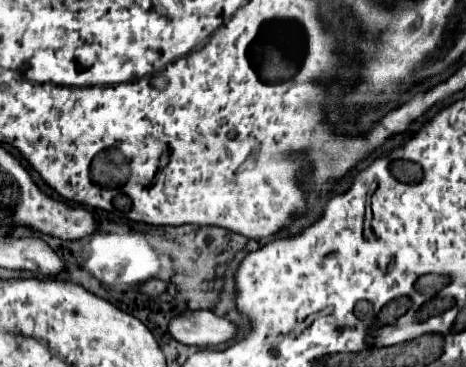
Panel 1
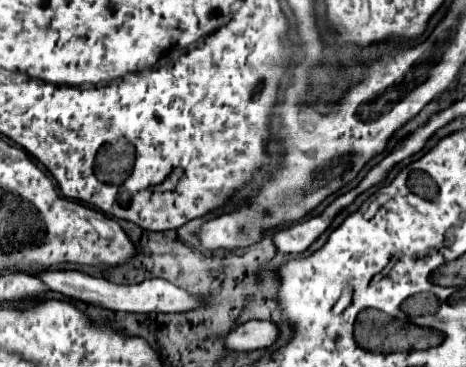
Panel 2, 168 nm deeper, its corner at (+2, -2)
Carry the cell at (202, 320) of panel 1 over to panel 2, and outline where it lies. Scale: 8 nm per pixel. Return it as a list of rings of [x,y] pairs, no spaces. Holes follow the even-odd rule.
[[[248,321],[234,327],[226,337],[226,347],[234,351],[268,349],[278,339],[278,325],[274,321]]]

